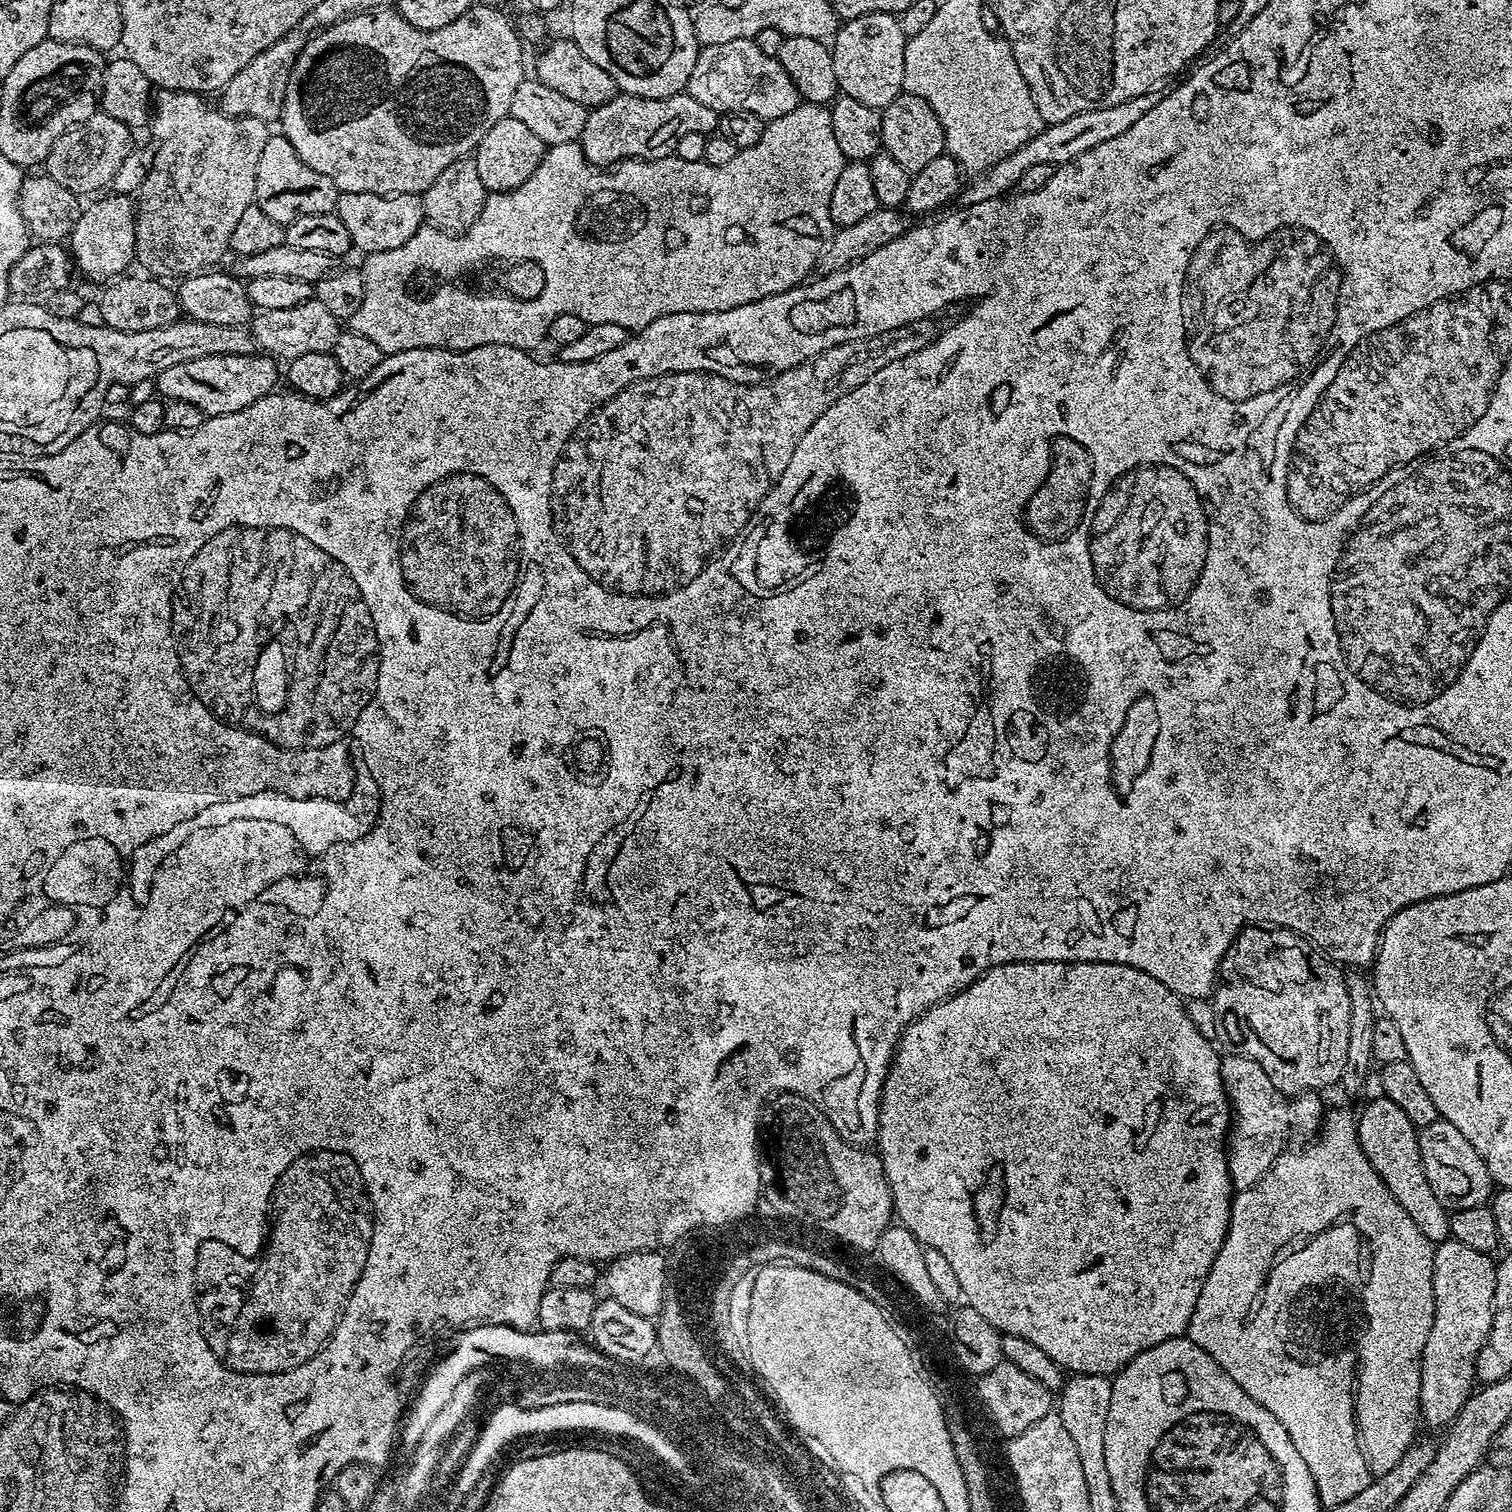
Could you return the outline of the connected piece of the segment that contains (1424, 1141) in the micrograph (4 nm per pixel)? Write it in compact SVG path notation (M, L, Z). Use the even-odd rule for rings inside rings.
M1438 1119L1430 1122L1430 1126L1419 1129L1418 1150L1422 1154L1422 1170L1426 1174L1426 1182L1430 1182L1430 1190L1434 1190L1434 1198L1442 1202L1442 1206L1457 1212L1467 1208L1479 1208L1489 1203L1494 1192L1494 1181L1490 1170L1486 1170L1486 1162L1462 1138L1462 1133L1450 1122Z

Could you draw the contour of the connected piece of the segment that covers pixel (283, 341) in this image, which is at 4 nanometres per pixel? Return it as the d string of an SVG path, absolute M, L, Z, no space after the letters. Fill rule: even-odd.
M313 298L305 304L290 306L290 310L257 311L250 321L250 331L257 349L287 362L301 354L331 352L341 334L342 324L334 314L330 314L330 310L326 310L326 306L322 306L322 302Z

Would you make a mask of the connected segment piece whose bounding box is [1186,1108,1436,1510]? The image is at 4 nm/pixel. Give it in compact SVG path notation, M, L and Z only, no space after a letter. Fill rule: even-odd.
M1348 1108L1338 1109L1336 1116L1332 1113L1332 1110L1325 1111L1318 1135L1312 1140L1314 1141L1313 1144L1308 1144L1305 1148L1289 1147L1281 1152L1280 1157L1274 1162L1274 1166L1270 1166L1270 1170L1257 1184L1233 1195L1228 1233L1222 1242L1222 1250L1218 1250L1218 1254L1214 1258L1214 1266L1210 1266L1210 1274L1206 1274L1206 1282L1202 1286L1202 1294L1198 1294L1198 1306L1194 1306L1194 1314L1190 1318L1186 1333L1189 1340L1192 1340L1198 1346L1202 1346L1202 1350L1206 1350L1206 1354L1210 1354L1210 1358L1214 1358L1214 1362L1218 1362L1218 1366L1222 1366L1222 1370L1226 1370L1226 1374L1230 1374L1230 1378L1234 1378L1234 1382L1238 1382L1238 1386L1242 1386L1242 1390L1246 1390L1246 1394L1250 1394L1250 1398L1254 1398L1254 1402L1266 1406L1266 1410L1270 1410L1270 1414L1274 1414L1274 1418L1278 1418L1278 1422L1282 1422L1282 1426L1286 1426L1286 1434L1290 1434L1290 1442L1294 1442L1294 1446L1298 1449L1298 1454L1302 1454L1306 1466L1310 1468L1310 1474L1316 1480L1316 1493L1321 1505L1328 1510L1338 1506L1338 1502L1346 1502L1349 1498L1354 1498L1354 1494L1360 1493L1361 1490L1366 1490L1366 1486L1370 1486L1370 1482L1382 1478L1382 1474L1386 1474L1386 1470L1394 1470L1398 1458L1402 1458L1402 1454L1406 1454L1406 1450L1411 1446L1414 1437L1417 1435L1416 1424L1419 1425L1421 1423L1420 1355L1426 1346L1426 1338L1430 1334L1430 1326L1434 1322L1432 1259L1436 1250L1433 1241L1428 1240L1426 1234L1422 1234L1422 1230L1418 1230L1418 1226L1414 1226L1414 1221L1410 1219L1410 1214L1401 1212L1394 1194L1390 1194L1390 1190L1386 1190L1382 1178L1378 1178L1378 1174L1370 1166L1370 1160L1366 1158L1366 1154L1362 1154L1362 1146L1358 1142L1356 1117L1357 1113L1355 1111L1351 1112Z

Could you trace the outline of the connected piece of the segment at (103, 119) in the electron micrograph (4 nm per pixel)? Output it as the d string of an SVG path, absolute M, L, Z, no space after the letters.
M98 110L86 122L55 140L44 163L45 173L76 195L99 193L111 185L114 174L132 151L131 135L132 130L127 124Z

